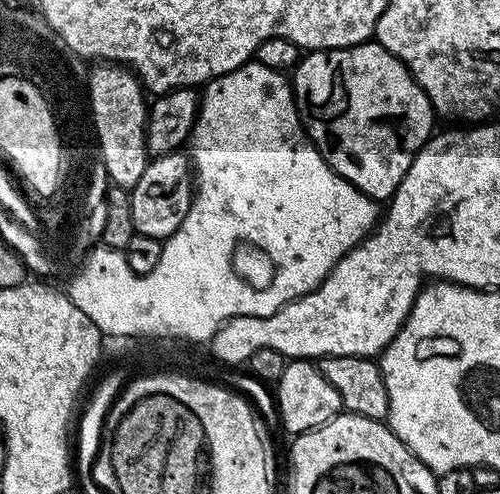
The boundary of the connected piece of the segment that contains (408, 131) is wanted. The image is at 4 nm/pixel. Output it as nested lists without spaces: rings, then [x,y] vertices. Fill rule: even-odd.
[[[376,40],[362,42],[359,46],[346,46],[342,50],[312,50],[294,67],[292,89],[302,128],[328,165],[370,198],[393,198],[414,155],[432,137],[436,121],[428,96],[420,84],[416,84],[406,65]]]

